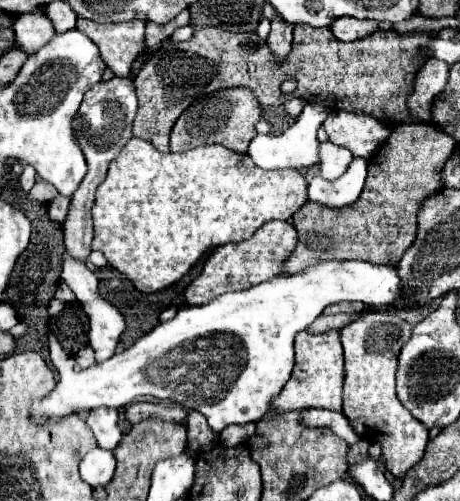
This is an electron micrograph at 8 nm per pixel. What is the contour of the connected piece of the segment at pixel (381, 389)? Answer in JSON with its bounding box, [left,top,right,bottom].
[340,310,428,476]

